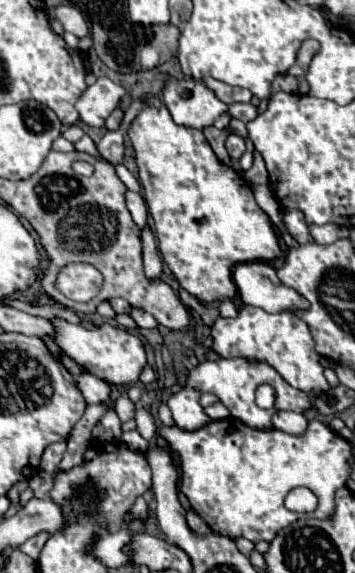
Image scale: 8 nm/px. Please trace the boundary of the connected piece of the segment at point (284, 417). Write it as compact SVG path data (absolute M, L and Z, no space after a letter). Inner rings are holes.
M276 411L272 415L272 423L276 429L282 429L290 435L298 435L298 433L304 433L308 421L302 413L294 413L294 411Z

